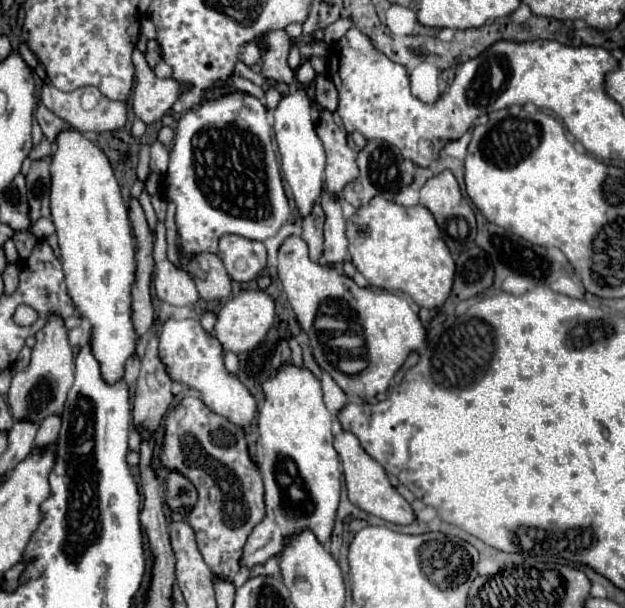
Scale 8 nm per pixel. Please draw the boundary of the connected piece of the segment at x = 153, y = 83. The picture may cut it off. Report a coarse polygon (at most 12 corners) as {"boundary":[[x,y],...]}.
{"boundary":[[134,49],[134,114],[152,124],[190,90],[176,78],[156,78]]}

